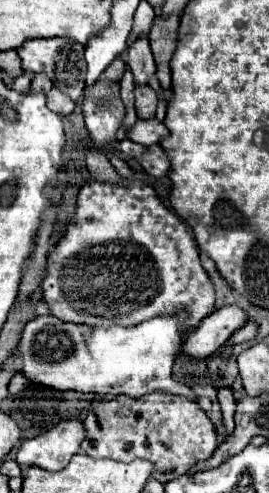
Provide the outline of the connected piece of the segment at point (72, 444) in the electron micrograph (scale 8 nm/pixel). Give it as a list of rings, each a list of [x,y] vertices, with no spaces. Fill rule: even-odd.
[[[62,420],[54,428],[46,430],[46,434],[40,434],[32,440],[24,440],[16,454],[16,462],[24,468],[40,466],[44,470],[62,470],[80,450],[84,436],[86,428],[82,420]]]

